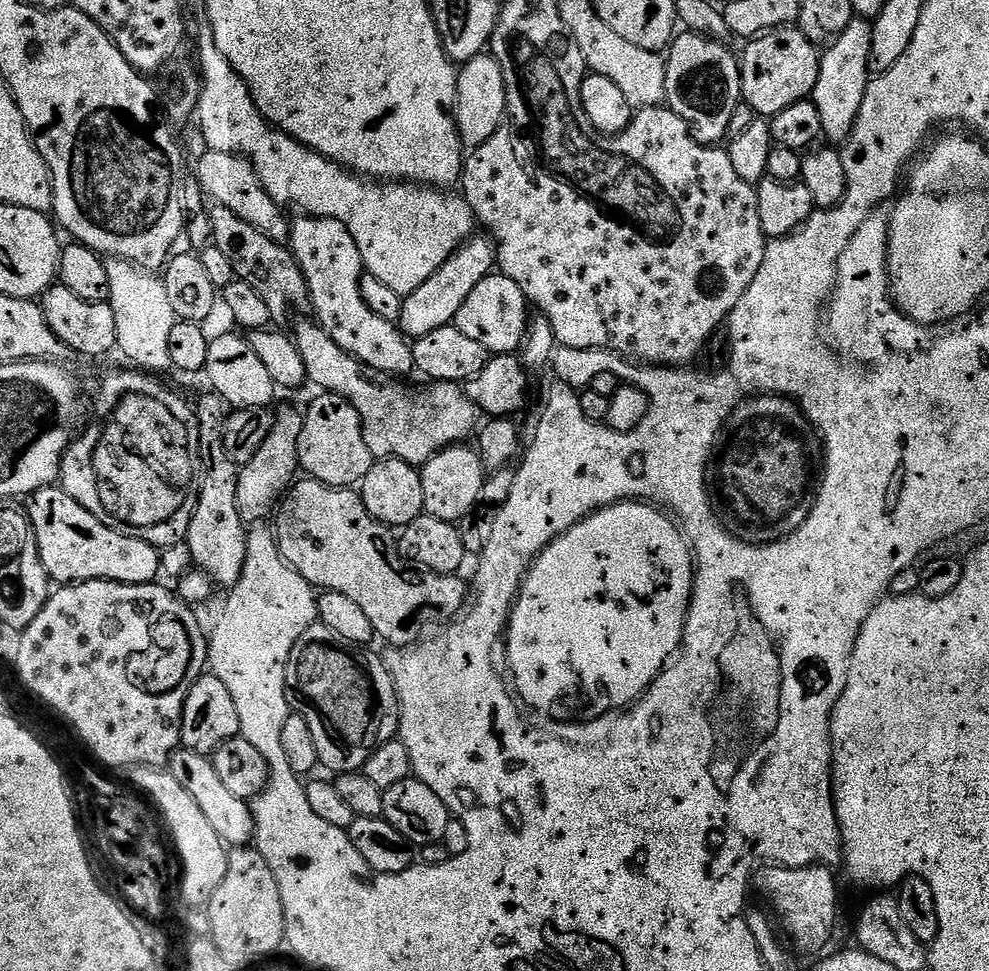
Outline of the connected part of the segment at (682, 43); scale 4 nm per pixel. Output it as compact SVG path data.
M684 30L671 41L666 52L664 98L667 107L678 114L682 122L686 122L689 134L700 144L716 146L729 135L730 118L733 117L736 104L742 100L740 65L728 46L727 43L711 40L708 36Z

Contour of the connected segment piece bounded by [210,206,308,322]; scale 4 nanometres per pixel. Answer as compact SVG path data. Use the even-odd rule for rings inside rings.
M213 207L210 215L214 246L230 258L236 279L246 282L246 286L252 287L262 297L262 302L266 302L266 310L270 310L273 321L284 320L295 308L308 304L306 280L285 245L268 240L266 234L258 234L254 226L242 222L242 218L230 214L230 210L225 208Z

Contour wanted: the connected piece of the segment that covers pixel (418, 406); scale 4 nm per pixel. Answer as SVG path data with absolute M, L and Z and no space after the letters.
M315 319L300 320L294 331L294 343L298 354L302 354L302 366L306 366L307 383L317 384L324 392L333 392L346 398L358 410L362 438L366 438L366 446L370 446L370 454L376 460L394 459L407 464L423 466L434 454L453 446L465 443L468 435L471 437L477 431L476 416L478 409L472 403L467 391L460 384L445 384L443 382L420 382L417 388L403 384L403 379L379 372L362 362L355 360L346 350L342 350L322 330Z

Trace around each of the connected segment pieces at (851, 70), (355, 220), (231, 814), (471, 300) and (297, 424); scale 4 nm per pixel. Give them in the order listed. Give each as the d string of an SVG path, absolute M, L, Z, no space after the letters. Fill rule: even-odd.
M853 18L835 40L820 53L818 82L810 97L812 105L818 110L820 130L825 141L833 145L843 145L848 139L849 130L857 118L862 98L868 89L870 79L870 38L874 35L874 24L868 18Z
M204 34L200 40L200 72L202 83L198 121L200 132L208 143L205 145L213 152L234 152L245 157L260 185L266 194L270 194L270 198L274 198L276 204L288 210L297 208L295 211L305 216L334 218L342 222L342 226L346 226L350 232L350 238L354 238L358 244L358 254L362 254L365 273L380 279L385 286L390 286L394 294L403 298L418 290L418 286L434 275L456 249L473 235L474 217L463 195L456 193L455 196L455 191L437 190L415 182L377 182L372 178L361 178L269 124L253 102L244 79L236 73L226 54L218 50L211 34Z
M181 746L170 757L166 768L174 778L178 778L178 782L182 782L186 794L190 794L190 798L194 798L194 802L198 802L202 814L206 814L206 818L210 821L210 826L214 826L214 834L218 834L218 838L223 840L229 849L242 848L253 843L256 827L252 817L251 803L237 798L219 780L209 757L199 756Z
M493 274L482 278L482 282L470 290L466 302L462 302L462 310L458 310L454 327L462 330L466 338L478 342L478 346L485 348L489 354L512 354L523 345L529 321L530 305L518 282L503 274Z
M284 408L280 413L277 411L266 442L262 442L254 458L250 458L250 462L239 469L236 501L238 502L238 514L244 520L245 525L255 526L267 521L277 511L285 492L297 479L300 472L298 438L302 434L303 425L304 418L299 411L296 413L292 408Z

